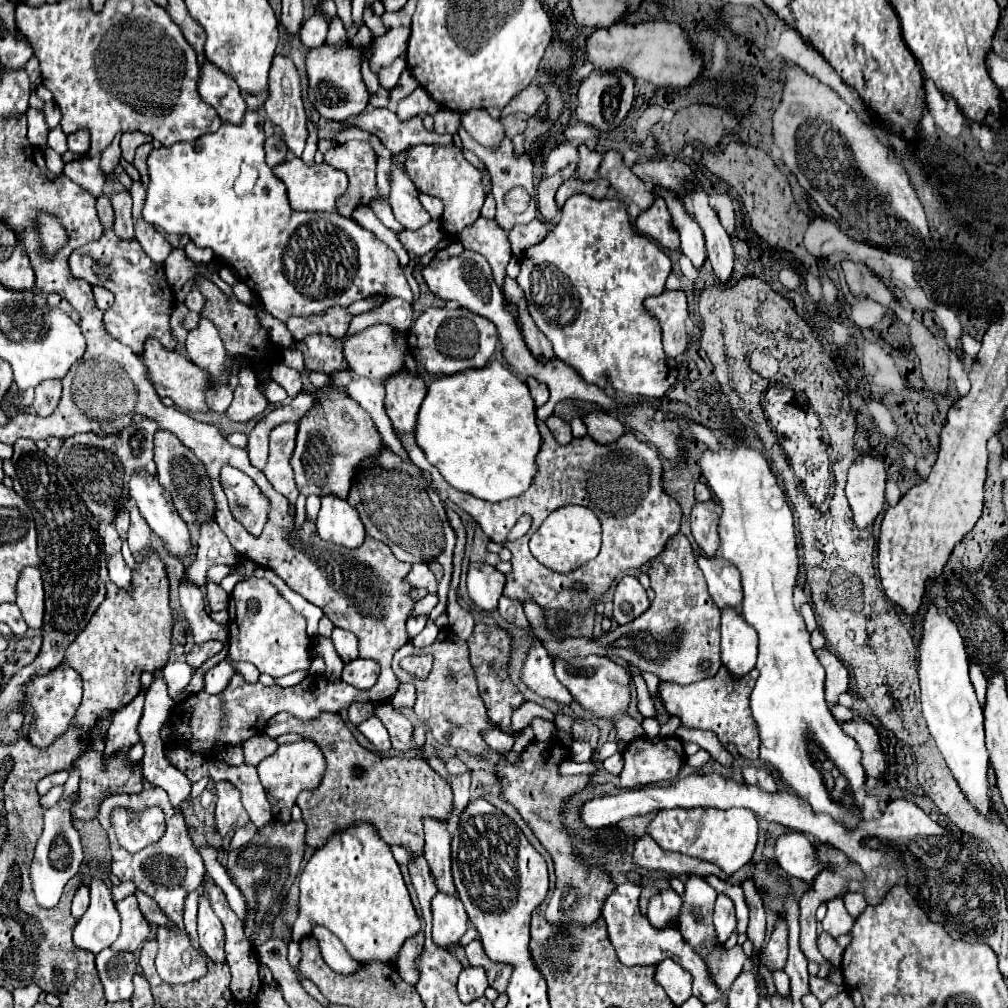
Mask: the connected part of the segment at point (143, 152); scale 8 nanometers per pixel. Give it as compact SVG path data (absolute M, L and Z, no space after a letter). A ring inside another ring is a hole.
M145 143L141 145L136 150L135 160L133 163L134 166L137 168L137 170L139 171L139 173L141 174L141 182L145 190L147 189L149 183L149 175L148 175L146 159L152 149L153 149L152 143Z

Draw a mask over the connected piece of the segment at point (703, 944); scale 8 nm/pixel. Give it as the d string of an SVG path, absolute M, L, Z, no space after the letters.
M689 876L683 894L679 930L703 960L707 960L713 950L725 950L725 946L715 940L715 926L711 920L715 896L717 892L703 878Z

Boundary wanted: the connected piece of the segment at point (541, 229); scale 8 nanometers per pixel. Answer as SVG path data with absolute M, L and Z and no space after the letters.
M533 220L527 226L515 226L509 232L509 242L515 256L521 256L527 248L539 244L547 236L547 226L541 220Z

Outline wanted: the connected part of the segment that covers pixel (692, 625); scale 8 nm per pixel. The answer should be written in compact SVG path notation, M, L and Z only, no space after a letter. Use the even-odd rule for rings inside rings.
M681 532L677 536L673 536L673 538L669 538L667 544L665 544L665 550L653 560L653 566L649 570L649 578L651 578L651 588L655 590L653 606L645 614L635 618L633 622L629 622L625 626L615 626L613 630L605 632L599 638L591 638L589 640L589 638L559 636L559 634L551 632L549 626L547 626L543 610L535 602L523 604L525 616L531 622L535 636L543 642L545 650L549 652L551 660L557 660L557 658L561 658L561 660L583 658L583 656L589 656L589 654L621 656L623 660L635 664L643 672L651 672L659 680L667 680L669 684L693 684L693 682L705 680L707 676L715 676L717 670L721 668L721 658L719 658L719 608L715 606L711 596L707 596L707 584L703 580L703 574L699 572L697 562L695 562L693 548L691 548L689 540Z

